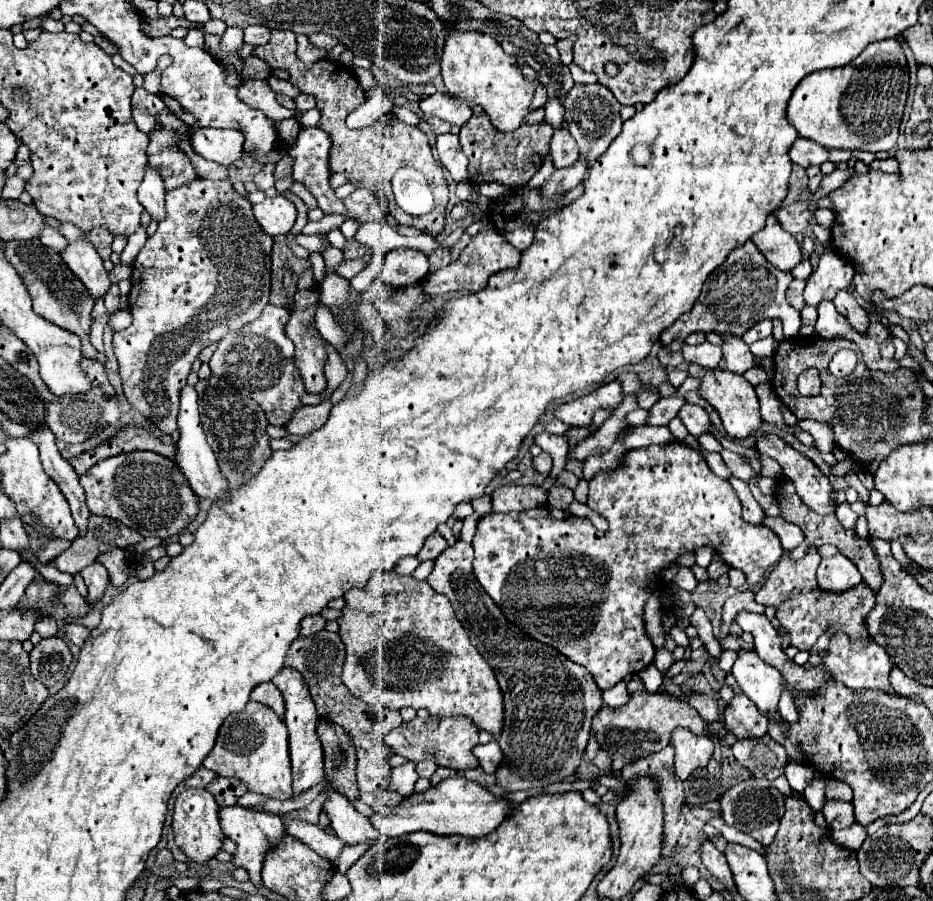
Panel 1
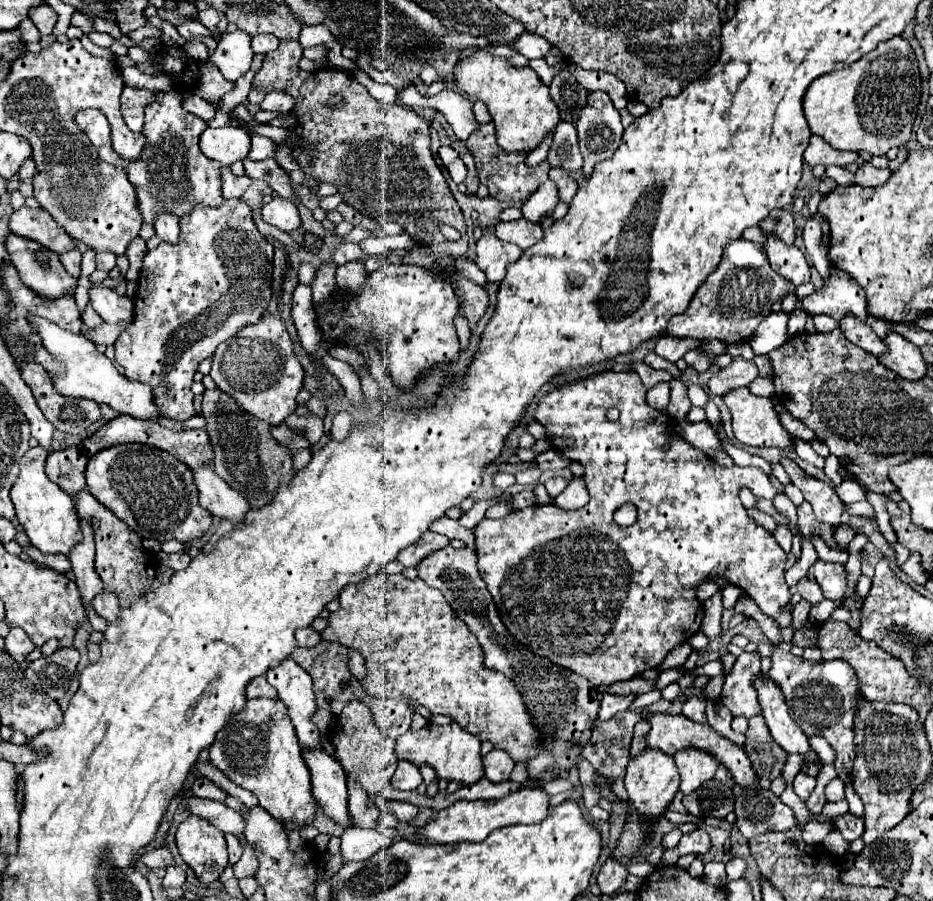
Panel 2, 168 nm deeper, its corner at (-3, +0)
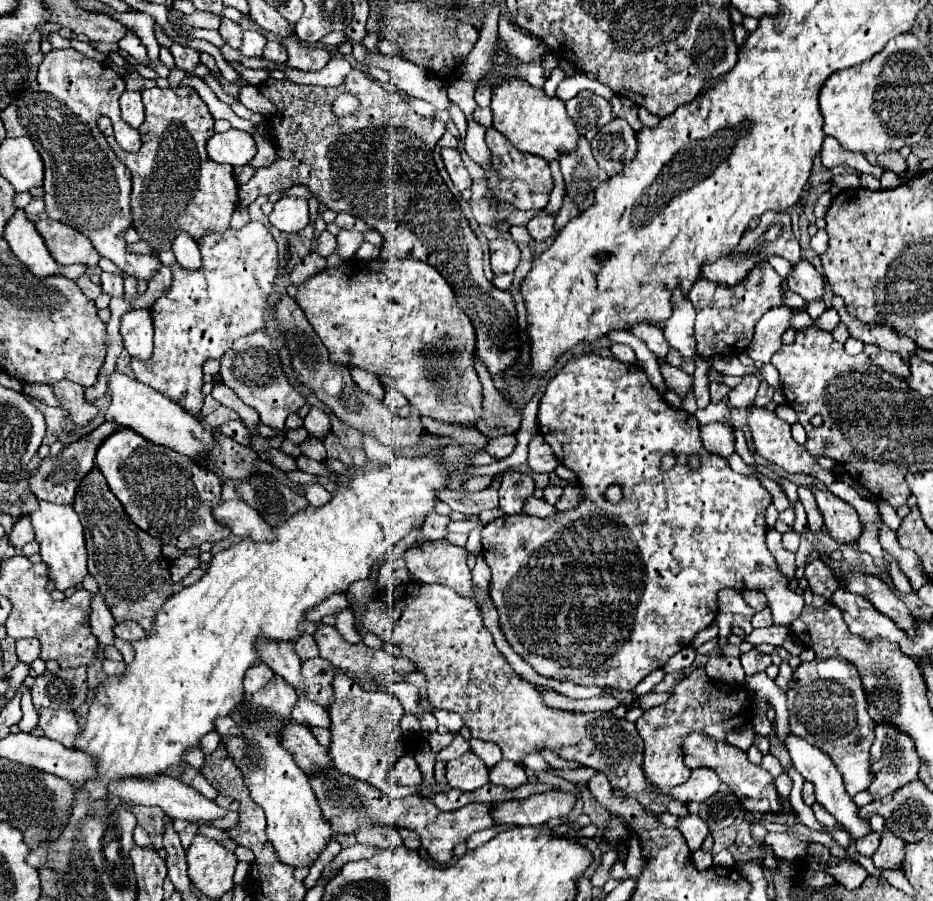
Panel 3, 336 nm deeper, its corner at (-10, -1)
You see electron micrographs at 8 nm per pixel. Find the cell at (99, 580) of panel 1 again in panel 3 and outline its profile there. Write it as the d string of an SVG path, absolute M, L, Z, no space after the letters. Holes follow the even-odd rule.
M118 622L114 634L126 642L136 642L140 638L146 638L146 632L136 622Z

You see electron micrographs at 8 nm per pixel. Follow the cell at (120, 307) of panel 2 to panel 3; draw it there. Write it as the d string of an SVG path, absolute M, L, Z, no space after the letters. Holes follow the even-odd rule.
M130 310L122 316L120 334L124 338L124 348L132 358L148 360L152 356L152 318L148 310Z

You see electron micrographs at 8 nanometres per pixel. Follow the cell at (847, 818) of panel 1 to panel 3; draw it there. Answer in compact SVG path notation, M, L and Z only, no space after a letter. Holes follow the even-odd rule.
M870 832L866 838L860 838L860 840L856 842L856 852L858 852L860 856L872 858L872 854L874 854L876 848L878 848L878 844L880 844L880 834L878 834L878 832Z

